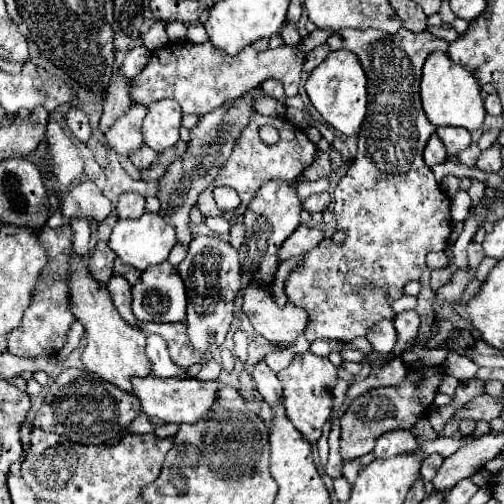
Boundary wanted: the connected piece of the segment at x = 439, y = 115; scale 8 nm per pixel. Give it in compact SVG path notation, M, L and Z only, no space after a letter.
M442 51L430 53L424 63L420 97L428 119L436 127L452 125L452 127L464 127L466 131L474 131L474 129L480 129L484 123L486 109L484 109L484 99L482 99L478 81L466 69L452 63L452 59Z

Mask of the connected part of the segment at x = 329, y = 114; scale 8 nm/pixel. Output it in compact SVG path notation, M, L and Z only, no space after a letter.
M340 49L332 51L308 77L306 91L316 111L344 135L356 135L366 115L366 75L354 53Z

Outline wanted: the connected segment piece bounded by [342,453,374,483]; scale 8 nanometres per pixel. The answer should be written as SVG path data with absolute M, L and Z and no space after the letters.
M368 453L368 455L364 455L364 457L358 457L358 459L350 459L350 461L344 461L344 467L342 467L342 475L348 479L348 483L352 483L352 481L356 479L358 471L360 471L362 467L366 467L366 465L368 465L372 459L374 459L374 455L372 455L372 453Z

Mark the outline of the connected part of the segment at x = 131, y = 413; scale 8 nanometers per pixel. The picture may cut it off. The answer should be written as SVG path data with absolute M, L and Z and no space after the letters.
M64 369L46 389L44 403L34 415L34 427L68 437L82 445L102 445L116 437L140 413L140 403L128 391L100 379L96 373L84 369Z

